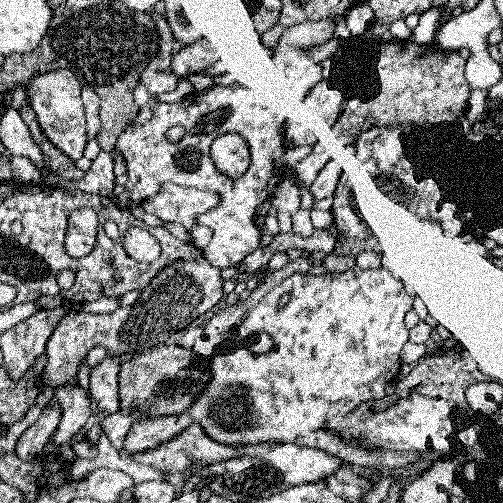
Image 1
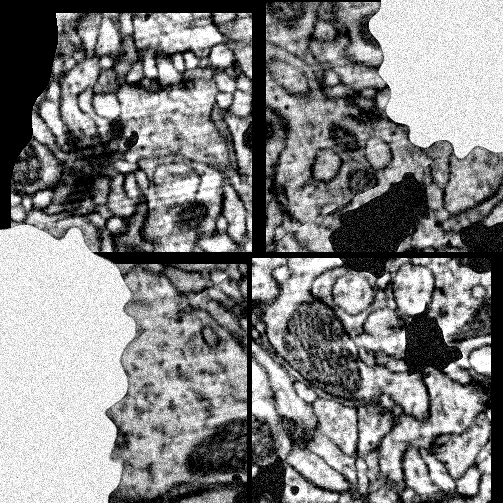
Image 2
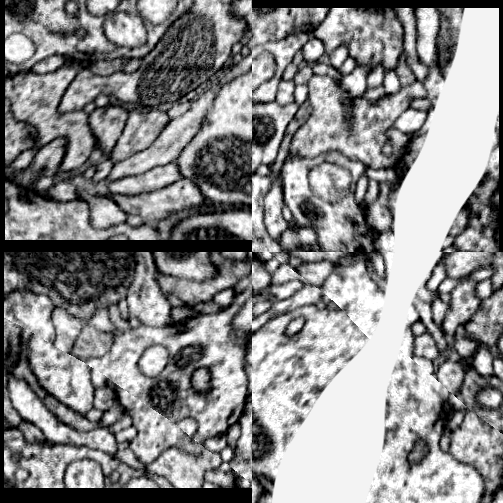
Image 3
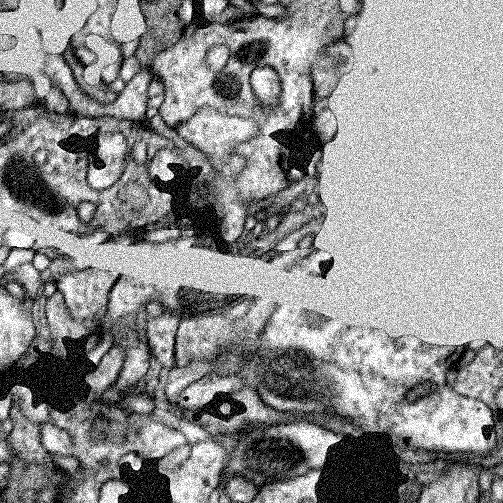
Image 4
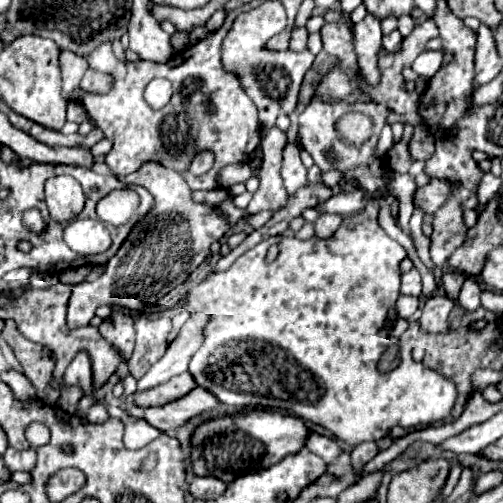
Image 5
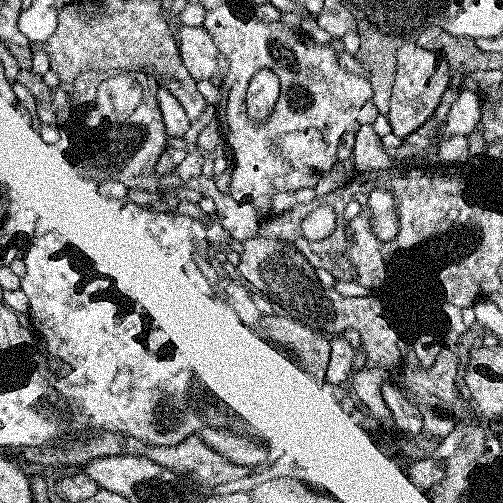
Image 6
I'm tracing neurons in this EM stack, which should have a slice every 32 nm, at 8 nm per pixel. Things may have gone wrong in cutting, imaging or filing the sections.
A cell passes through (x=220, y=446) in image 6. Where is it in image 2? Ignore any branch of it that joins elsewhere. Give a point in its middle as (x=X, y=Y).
(x=308, y=466)

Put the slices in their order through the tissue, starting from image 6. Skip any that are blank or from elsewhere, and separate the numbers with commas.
6, 1, 4, 2, 3, 5

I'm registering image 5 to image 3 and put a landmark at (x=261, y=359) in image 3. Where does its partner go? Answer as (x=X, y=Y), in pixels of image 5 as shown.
(x=248, y=294)

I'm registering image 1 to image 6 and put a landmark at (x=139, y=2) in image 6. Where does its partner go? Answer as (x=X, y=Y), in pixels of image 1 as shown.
(x=387, y=55)

